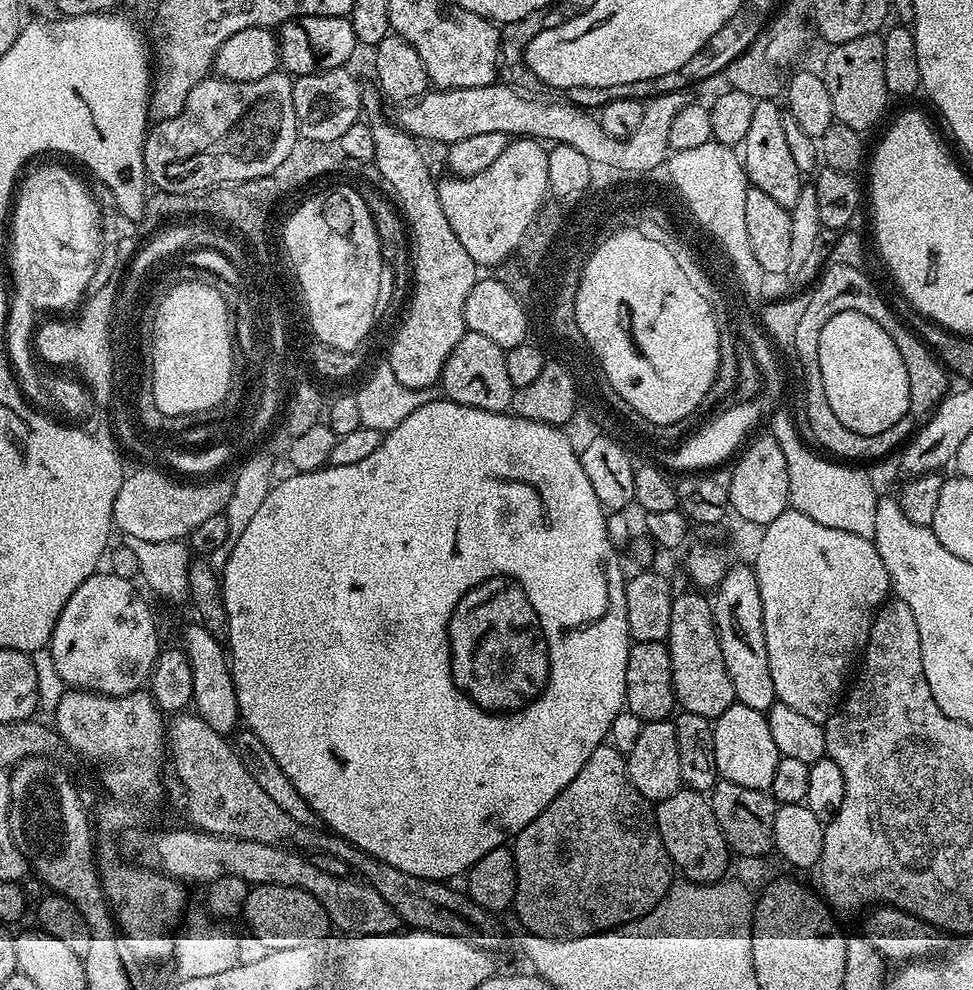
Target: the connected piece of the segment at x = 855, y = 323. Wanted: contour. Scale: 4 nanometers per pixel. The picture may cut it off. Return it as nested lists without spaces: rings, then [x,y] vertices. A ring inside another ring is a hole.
[[[857,312],[834,314],[820,331],[818,366],[822,366],[826,402],[842,426],[867,436],[882,434],[909,415],[908,364],[902,362],[894,338],[878,326],[876,317]]]

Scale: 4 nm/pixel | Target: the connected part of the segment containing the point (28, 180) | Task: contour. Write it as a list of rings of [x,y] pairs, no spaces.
[[[46,164],[23,177],[14,196],[10,225],[10,283],[20,288],[32,304],[44,304],[44,312],[55,312],[75,306],[83,299],[93,276],[94,258],[98,248],[96,214],[101,207],[87,186],[70,170],[58,164]]]

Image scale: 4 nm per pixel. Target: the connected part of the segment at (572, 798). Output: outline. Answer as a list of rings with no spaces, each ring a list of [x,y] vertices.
[[[607,742],[598,745],[594,754],[590,754],[590,758],[586,758],[586,766],[582,766],[582,770],[578,770],[574,782],[570,782],[570,786],[566,790],[562,790],[556,795],[554,802],[550,802],[550,806],[546,806],[546,810],[542,810],[542,814],[538,814],[538,818],[534,818],[534,822],[526,825],[524,831],[511,841],[510,847],[516,863],[514,913],[516,912],[517,918],[520,919],[520,924],[524,927],[523,931],[534,936],[569,940],[579,936],[589,936],[595,932],[611,932],[614,928],[633,924],[635,920],[640,920],[646,914],[650,914],[650,910],[654,910],[654,906],[658,906],[658,902],[662,902],[662,898],[672,889],[674,883],[672,859],[670,854],[666,854],[662,834],[656,825],[653,805],[642,794],[638,794],[634,790],[628,777],[628,761],[625,753],[619,752]]]

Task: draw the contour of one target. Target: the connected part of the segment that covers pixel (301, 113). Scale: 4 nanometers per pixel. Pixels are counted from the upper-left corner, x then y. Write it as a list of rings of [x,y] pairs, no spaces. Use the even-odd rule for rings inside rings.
[[[347,67],[318,74],[297,76],[292,81],[296,131],[305,140],[333,144],[361,119],[360,93],[362,84]]]

